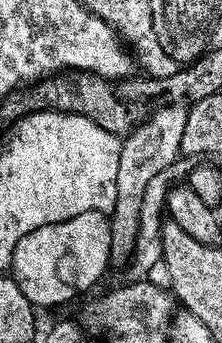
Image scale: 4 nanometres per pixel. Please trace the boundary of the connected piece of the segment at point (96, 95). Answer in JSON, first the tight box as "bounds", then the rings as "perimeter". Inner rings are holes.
{"bounds":[29,72,182,137],"perimeter":[[[69,72],[61,73],[55,76],[49,76],[45,80],[41,80],[35,84],[29,91],[29,101],[38,109],[49,109],[58,112],[66,112],[70,115],[86,116],[88,119],[94,121],[95,124],[102,126],[111,135],[123,137],[135,130],[143,123],[151,112],[153,103],[158,97],[172,93],[179,94],[180,85],[182,82],[179,74],[171,75],[166,78],[151,78],[151,77],[128,77],[119,82],[120,95],[113,88],[115,87],[109,80],[101,78],[99,75],[94,75],[91,72]]]}

